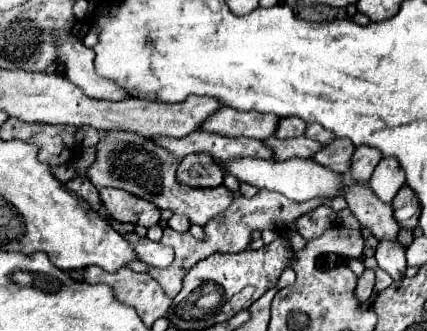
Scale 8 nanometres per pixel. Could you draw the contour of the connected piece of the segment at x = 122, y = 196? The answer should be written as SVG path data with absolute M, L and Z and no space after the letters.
M100 189L100 199L108 209L108 215L116 221L128 221L142 227L152 227L160 221L160 209L156 205L126 191Z

